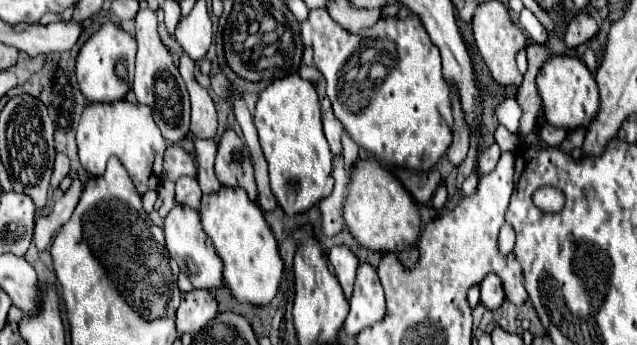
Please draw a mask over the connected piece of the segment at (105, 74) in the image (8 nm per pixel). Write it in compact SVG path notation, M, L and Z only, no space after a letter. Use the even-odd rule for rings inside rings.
M112 22L104 24L96 34L92 34L84 42L84 46L78 52L76 78L80 92L88 98L88 102L112 104L116 100L122 100L132 88L134 60L136 60L136 40L120 26Z

